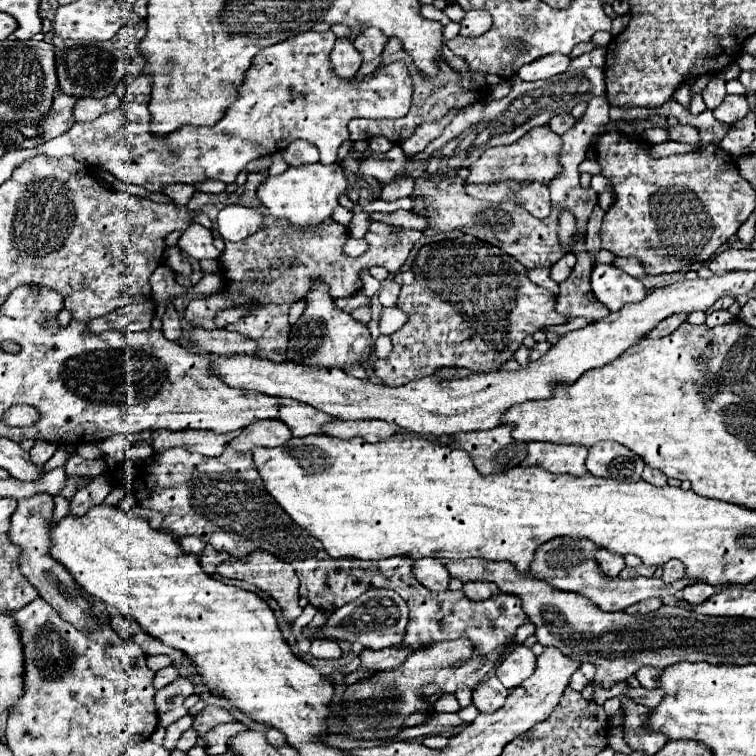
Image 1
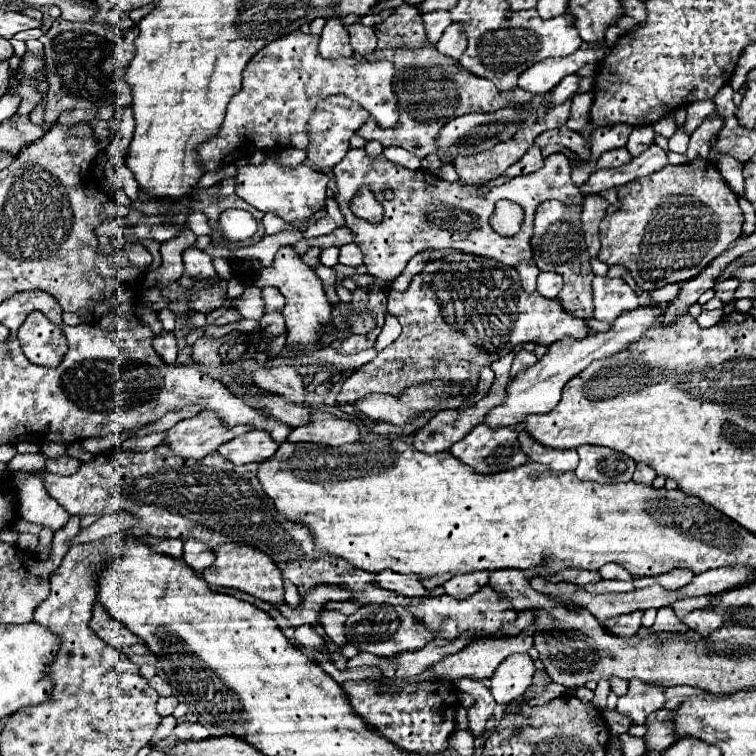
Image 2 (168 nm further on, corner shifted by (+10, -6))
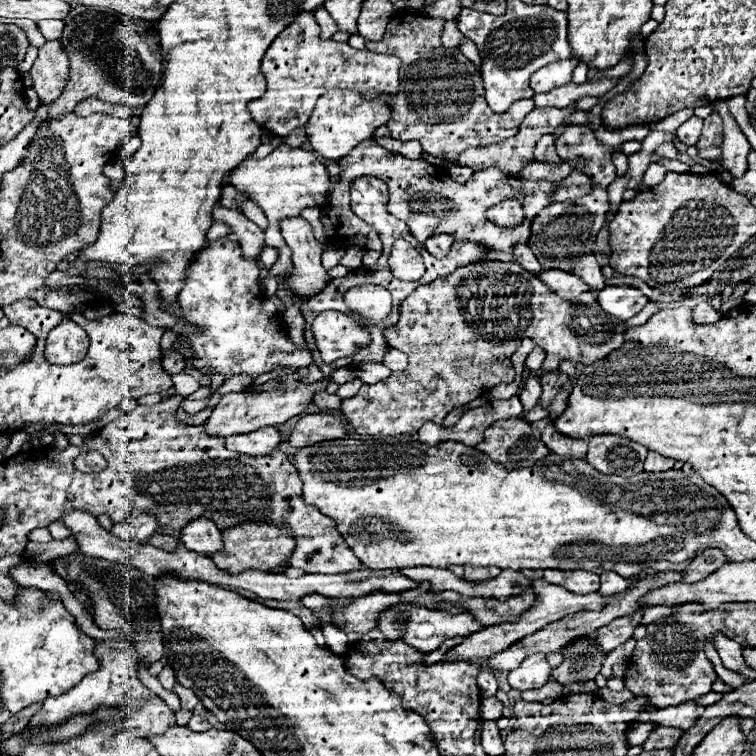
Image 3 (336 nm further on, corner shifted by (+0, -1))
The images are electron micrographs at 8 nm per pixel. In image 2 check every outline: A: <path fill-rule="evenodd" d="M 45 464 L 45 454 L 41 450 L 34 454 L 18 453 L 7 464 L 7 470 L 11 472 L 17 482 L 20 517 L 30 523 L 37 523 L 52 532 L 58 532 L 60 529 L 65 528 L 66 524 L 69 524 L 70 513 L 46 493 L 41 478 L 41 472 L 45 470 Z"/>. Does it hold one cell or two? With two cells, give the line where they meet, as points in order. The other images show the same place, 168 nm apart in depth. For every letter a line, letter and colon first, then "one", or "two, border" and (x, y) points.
A: two, border (11, 472), (15, 470), (36, 470), (40, 472)

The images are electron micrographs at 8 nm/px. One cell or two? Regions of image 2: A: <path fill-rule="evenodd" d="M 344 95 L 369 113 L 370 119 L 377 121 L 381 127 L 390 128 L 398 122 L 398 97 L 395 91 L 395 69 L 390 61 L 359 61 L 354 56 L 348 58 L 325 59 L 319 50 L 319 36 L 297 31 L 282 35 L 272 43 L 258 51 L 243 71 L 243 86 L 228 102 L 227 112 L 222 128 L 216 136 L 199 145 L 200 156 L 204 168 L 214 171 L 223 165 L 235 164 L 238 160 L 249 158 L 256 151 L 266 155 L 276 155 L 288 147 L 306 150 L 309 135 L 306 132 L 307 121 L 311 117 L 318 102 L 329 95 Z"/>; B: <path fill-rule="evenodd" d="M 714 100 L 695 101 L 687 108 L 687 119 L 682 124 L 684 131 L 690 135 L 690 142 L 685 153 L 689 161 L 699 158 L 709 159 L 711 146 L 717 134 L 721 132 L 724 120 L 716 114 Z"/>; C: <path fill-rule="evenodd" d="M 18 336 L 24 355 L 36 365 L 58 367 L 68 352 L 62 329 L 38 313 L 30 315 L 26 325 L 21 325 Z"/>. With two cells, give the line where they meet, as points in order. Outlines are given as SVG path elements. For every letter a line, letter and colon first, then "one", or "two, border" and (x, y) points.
A: one
B: two, border (715, 113), (706, 116), (690, 135)
C: one

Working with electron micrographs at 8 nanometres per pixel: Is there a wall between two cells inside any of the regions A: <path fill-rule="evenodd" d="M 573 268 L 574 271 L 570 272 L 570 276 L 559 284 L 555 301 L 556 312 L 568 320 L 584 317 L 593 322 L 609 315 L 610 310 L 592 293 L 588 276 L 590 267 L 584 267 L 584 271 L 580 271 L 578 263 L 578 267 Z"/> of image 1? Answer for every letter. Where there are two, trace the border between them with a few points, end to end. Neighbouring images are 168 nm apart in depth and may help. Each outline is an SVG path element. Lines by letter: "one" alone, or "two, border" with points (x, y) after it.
A: one

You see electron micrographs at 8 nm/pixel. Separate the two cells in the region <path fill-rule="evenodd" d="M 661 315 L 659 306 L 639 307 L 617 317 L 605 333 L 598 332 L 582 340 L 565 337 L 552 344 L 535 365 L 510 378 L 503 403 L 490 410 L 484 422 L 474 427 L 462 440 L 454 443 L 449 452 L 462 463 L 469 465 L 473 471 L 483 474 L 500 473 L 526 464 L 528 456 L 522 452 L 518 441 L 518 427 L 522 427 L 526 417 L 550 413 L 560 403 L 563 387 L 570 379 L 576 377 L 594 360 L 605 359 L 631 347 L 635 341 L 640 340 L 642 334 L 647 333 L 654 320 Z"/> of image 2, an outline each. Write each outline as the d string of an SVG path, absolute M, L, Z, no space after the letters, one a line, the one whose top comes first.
M659 306L639 307L639 309L617 317L617 320L613 321L612 327L605 333L598 332L582 340L565 337L552 344L542 359L535 362L535 365L531 365L515 377L510 378L505 392L506 399L501 405L488 412L487 417L484 418L485 425L493 426L493 428L522 427L526 417L533 416L533 414L550 413L560 403L563 387L570 379L576 377L594 360L605 359L631 347L635 341L640 340L642 334L647 333L654 320L661 315Z
M483 422L481 425L474 427L462 440L454 443L449 452L478 473L494 474L508 471L509 469L515 469L519 465L526 464L529 460L528 456L522 452L518 441L518 433L518 427L493 428L493 426L485 425Z

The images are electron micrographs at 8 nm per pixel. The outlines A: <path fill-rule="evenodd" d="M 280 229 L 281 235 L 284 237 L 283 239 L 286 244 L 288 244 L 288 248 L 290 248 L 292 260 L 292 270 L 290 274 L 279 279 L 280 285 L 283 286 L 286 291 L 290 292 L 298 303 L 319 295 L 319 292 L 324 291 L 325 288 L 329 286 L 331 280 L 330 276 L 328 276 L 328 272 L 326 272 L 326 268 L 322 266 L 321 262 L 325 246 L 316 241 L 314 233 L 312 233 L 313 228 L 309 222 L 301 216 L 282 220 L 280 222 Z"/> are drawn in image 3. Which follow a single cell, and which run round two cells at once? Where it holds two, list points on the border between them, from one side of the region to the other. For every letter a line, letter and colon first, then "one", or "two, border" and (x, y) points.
A: one

